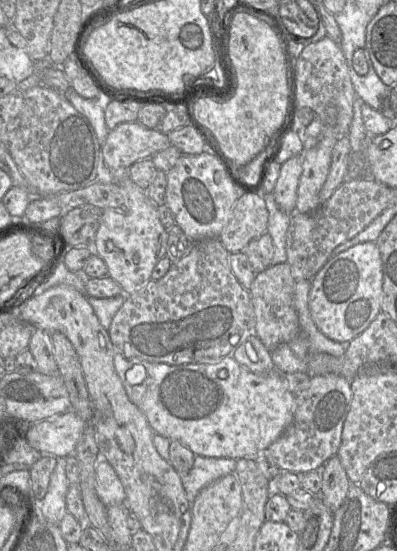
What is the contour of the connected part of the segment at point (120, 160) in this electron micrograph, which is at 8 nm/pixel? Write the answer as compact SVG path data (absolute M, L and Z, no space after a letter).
M139 122L117 125L102 146L103 160L114 173L124 173L135 162L152 158L171 145L167 134Z

